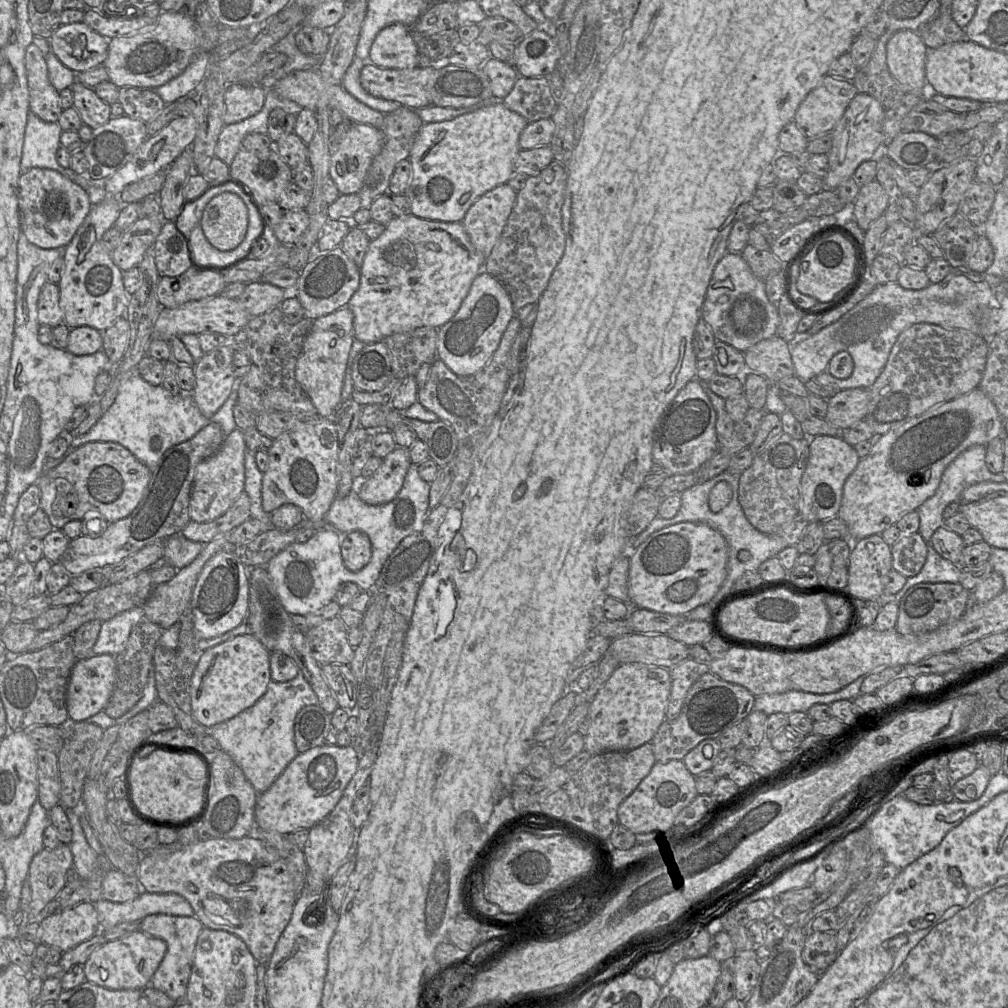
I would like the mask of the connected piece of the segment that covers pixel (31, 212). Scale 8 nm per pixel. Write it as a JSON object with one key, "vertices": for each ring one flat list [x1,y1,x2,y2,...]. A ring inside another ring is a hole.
{"vertices":[[34,167,21,173,18,182,21,231,34,245,52,249,66,247,92,208,88,193,60,172]]}

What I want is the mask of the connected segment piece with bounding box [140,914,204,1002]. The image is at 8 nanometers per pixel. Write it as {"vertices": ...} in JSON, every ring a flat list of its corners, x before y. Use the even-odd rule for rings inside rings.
{"vertices":[[153,914,140,921,140,930,145,934,159,938,167,944,167,951,155,971,150,985,165,993,176,1002,185,1001,187,985,194,960,197,938,204,926,194,917]]}

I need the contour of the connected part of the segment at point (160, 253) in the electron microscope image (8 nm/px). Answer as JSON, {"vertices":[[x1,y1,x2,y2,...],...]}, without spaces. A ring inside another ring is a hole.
{"vertices":[[173,221,164,222,153,248,160,277,178,277,193,266,188,239]]}

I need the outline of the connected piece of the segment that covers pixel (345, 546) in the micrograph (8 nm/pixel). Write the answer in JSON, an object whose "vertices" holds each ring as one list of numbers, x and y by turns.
{"vertices":[[361,531,341,535,341,556,344,565,353,572,361,570,369,563,372,556,370,539]]}

